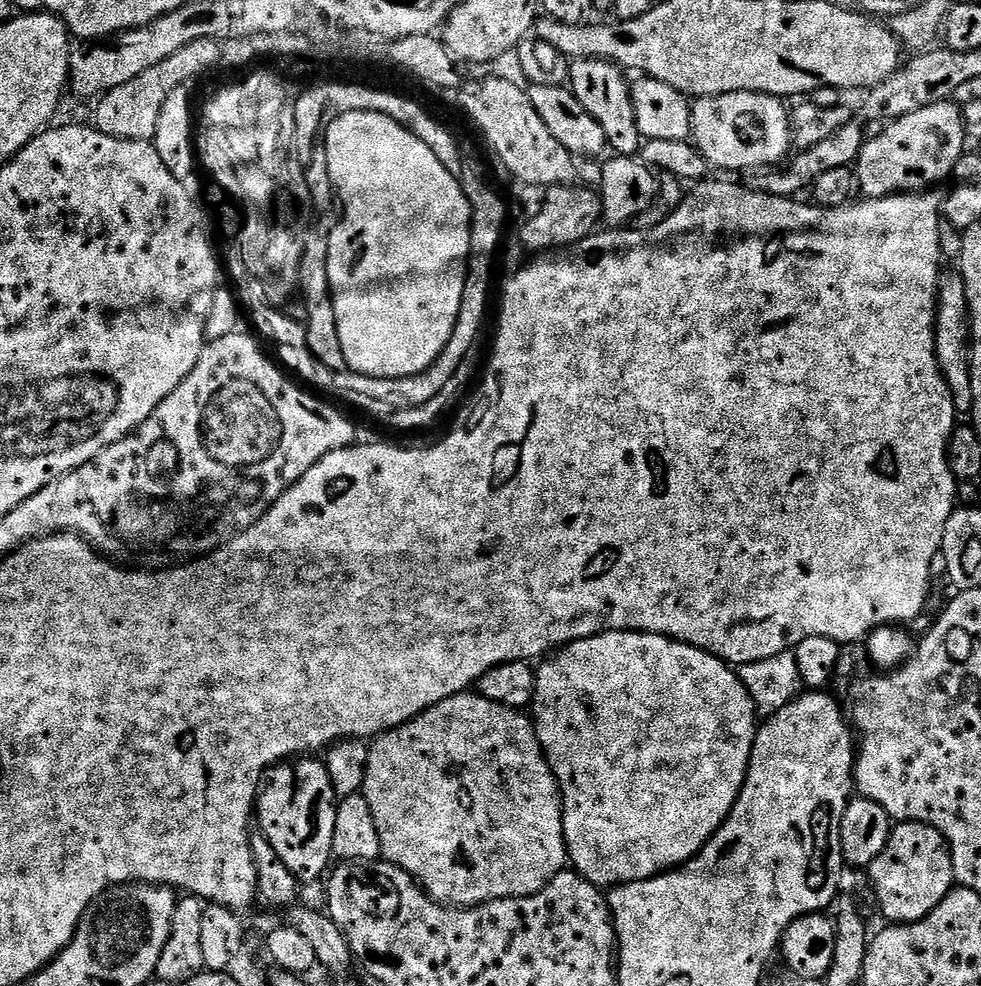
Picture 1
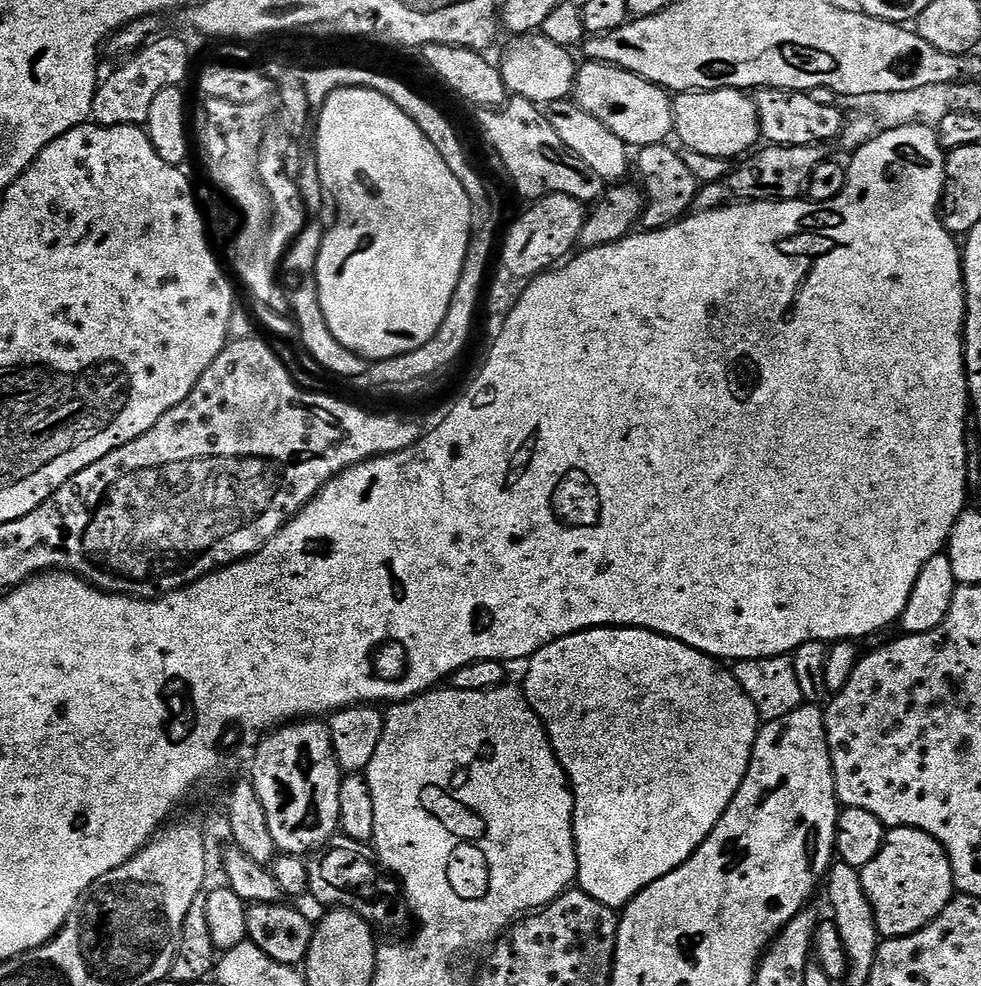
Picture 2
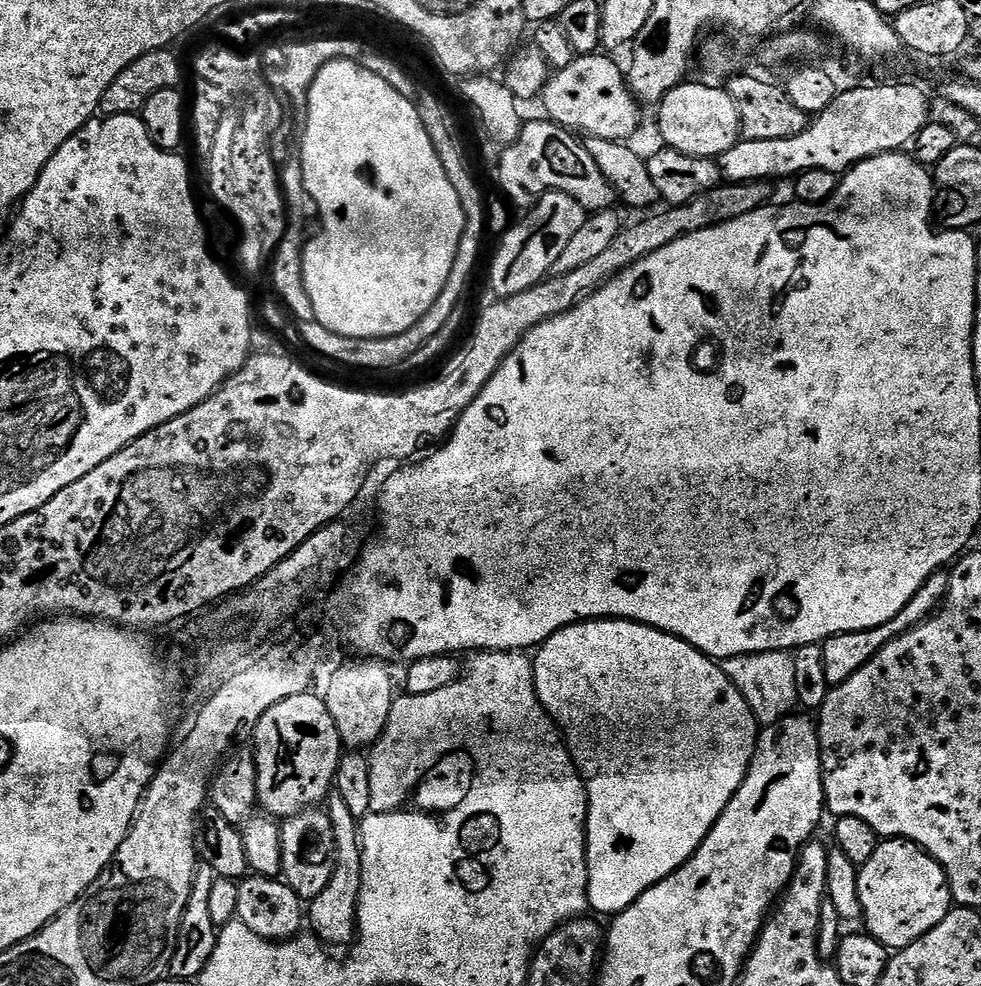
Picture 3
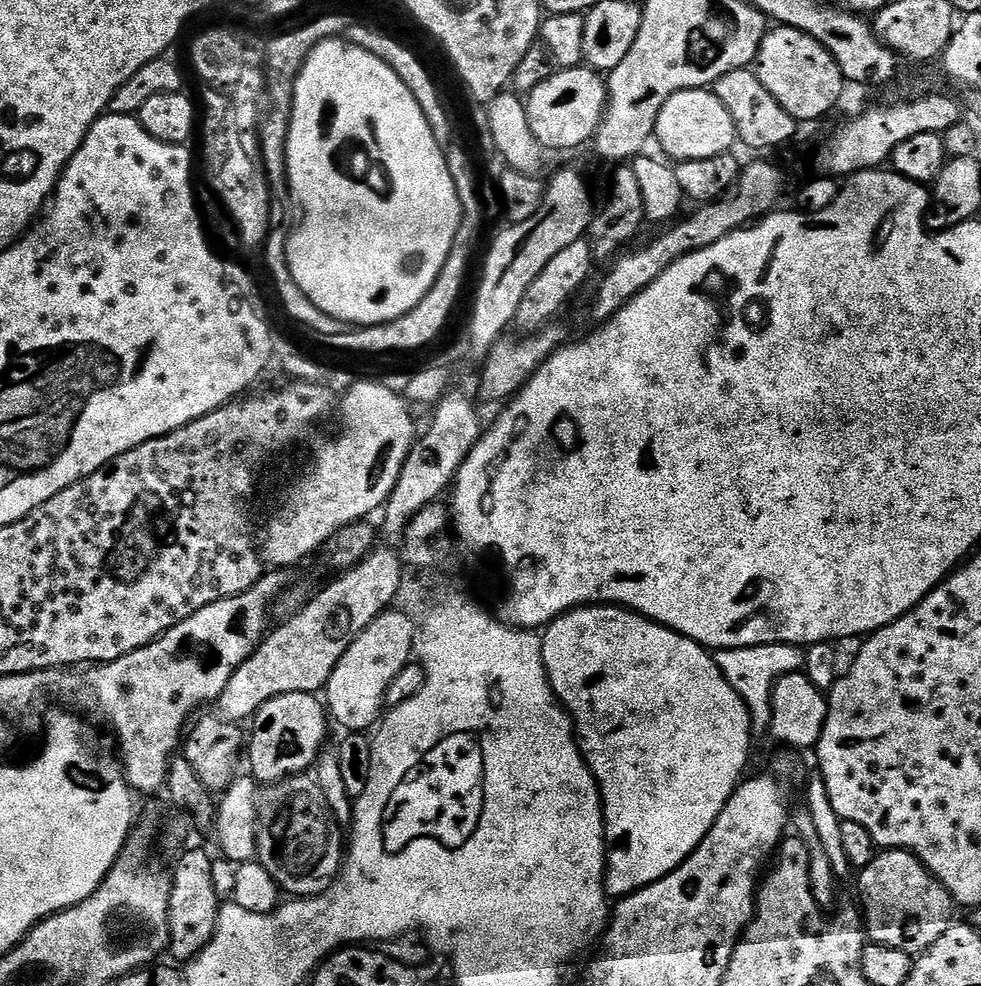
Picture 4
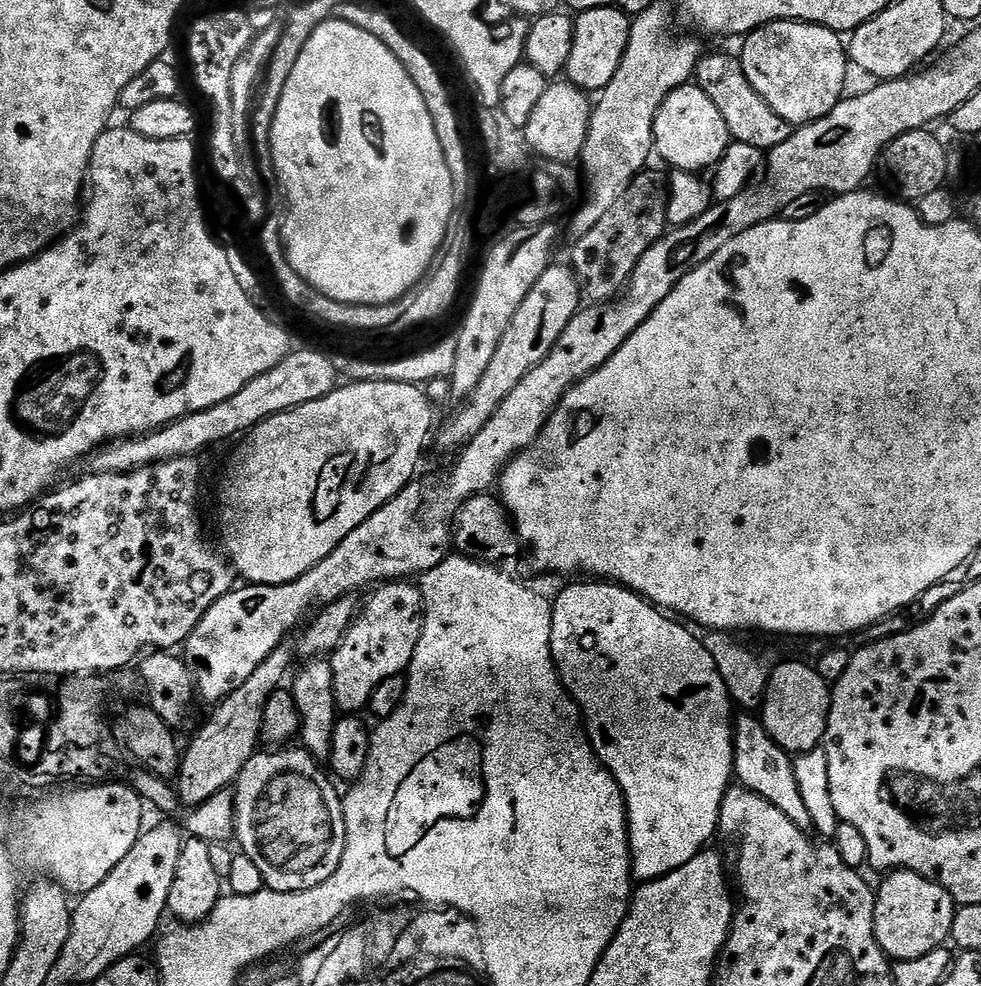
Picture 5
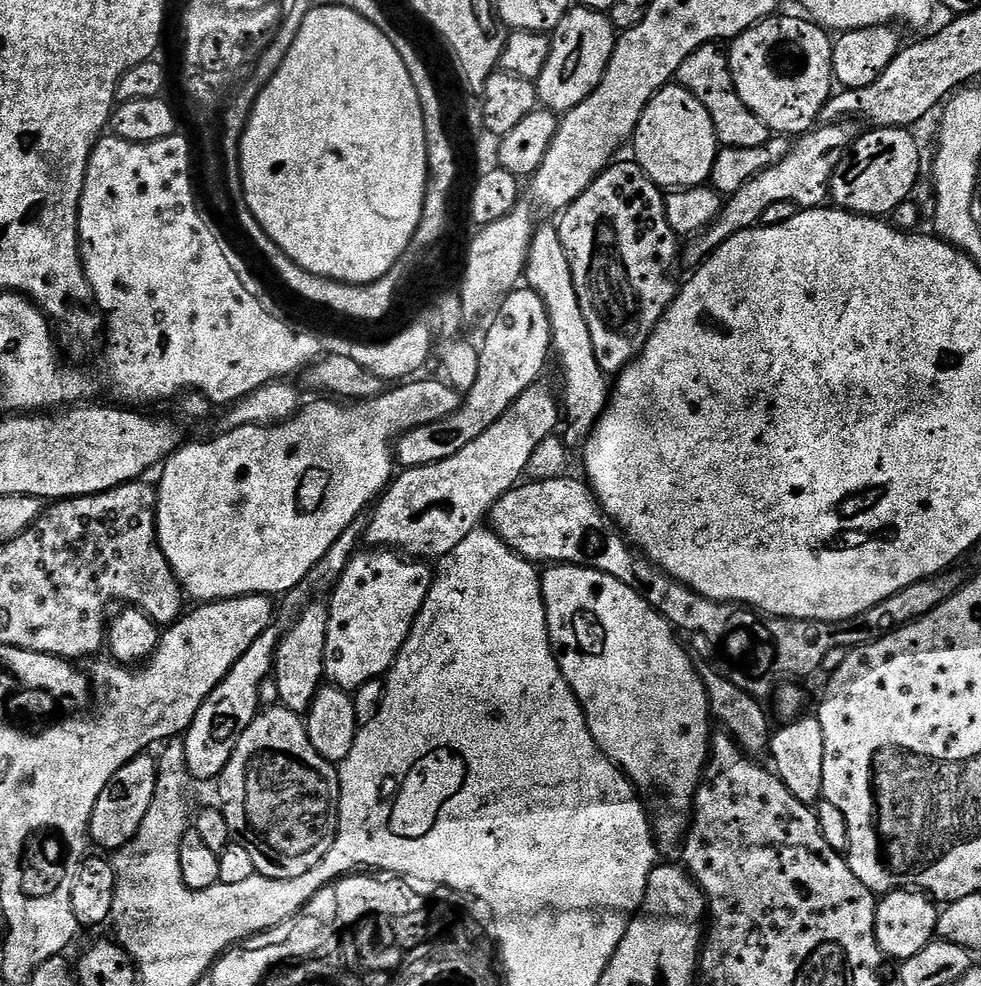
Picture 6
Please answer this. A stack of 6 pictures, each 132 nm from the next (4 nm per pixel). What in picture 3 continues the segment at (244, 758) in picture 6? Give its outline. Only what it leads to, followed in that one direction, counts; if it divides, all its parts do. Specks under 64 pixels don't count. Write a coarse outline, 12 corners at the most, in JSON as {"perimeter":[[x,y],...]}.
{"perimeter":[[327,811],[283,821],[282,879],[311,902],[334,874]]}

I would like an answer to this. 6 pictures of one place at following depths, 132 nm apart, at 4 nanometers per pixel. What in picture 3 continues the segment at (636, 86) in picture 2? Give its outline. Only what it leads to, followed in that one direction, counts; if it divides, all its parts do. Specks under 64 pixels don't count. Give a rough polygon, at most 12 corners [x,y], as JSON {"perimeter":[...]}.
{"perimeter":[[577,56],[542,93],[547,119],[631,141],[641,105],[610,57]]}

